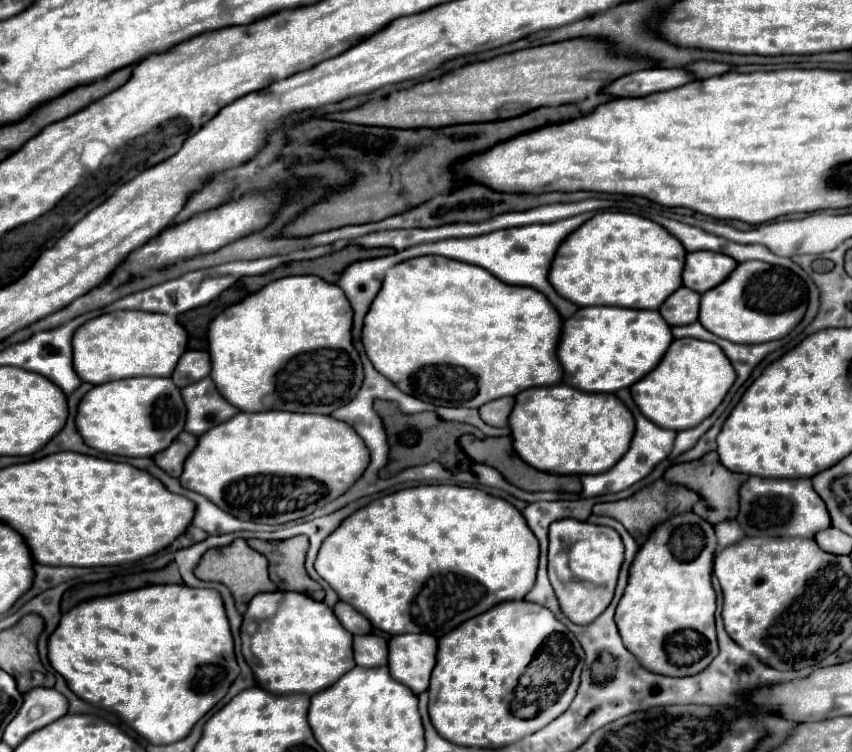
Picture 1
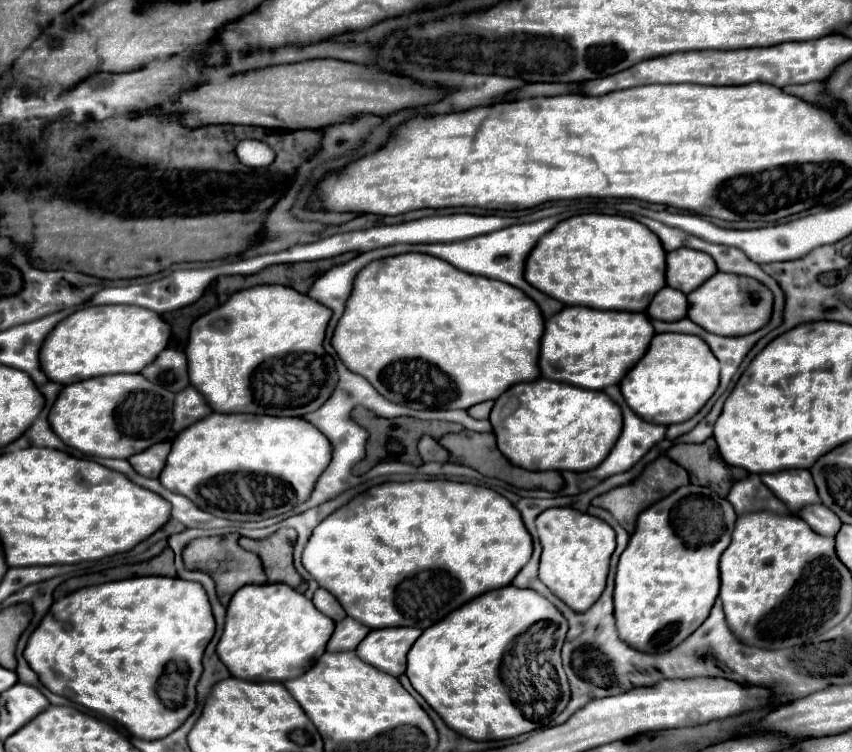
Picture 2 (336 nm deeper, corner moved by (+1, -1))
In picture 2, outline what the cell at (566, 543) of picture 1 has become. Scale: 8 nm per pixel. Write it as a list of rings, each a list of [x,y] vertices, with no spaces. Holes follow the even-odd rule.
[[[552,507],[536,517],[536,529],[542,545],[538,577],[574,611],[586,611],[598,601],[606,587],[610,557],[616,549],[614,529],[588,513],[574,507]]]

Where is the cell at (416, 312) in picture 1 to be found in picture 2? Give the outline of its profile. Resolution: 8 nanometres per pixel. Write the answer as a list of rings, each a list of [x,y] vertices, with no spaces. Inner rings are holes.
[[[402,253],[402,255],[394,255],[394,257],[376,259],[368,267],[364,267],[360,271],[360,275],[356,275],[356,283],[352,285],[352,295],[348,297],[348,307],[346,307],[344,315],[340,317],[340,323],[336,325],[330,343],[336,349],[342,363],[350,371],[364,375],[372,383],[372,387],[376,387],[376,391],[380,391],[380,395],[384,395],[384,399],[390,399],[392,403],[398,403],[398,405],[404,405],[410,409],[470,409],[476,403],[482,403],[488,399],[498,399],[508,387],[512,387],[516,383],[524,383],[524,381],[532,381],[532,379],[540,377],[538,351],[540,351],[542,333],[544,333],[544,317],[542,317],[538,305],[532,303],[532,299],[528,299],[528,295],[524,295],[520,289],[516,289],[508,283],[496,281],[496,279],[460,271],[432,255]]]

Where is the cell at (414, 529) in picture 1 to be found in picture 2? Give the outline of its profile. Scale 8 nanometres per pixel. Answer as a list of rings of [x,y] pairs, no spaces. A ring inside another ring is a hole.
[[[426,479],[426,481],[404,481],[404,483],[394,483],[394,481],[386,481],[382,485],[374,485],[364,493],[358,493],[354,499],[350,499],[344,507],[336,509],[334,513],[330,513],[310,535],[304,551],[302,551],[302,565],[306,567],[306,571],[318,581],[320,587],[324,587],[326,591],[330,591],[340,605],[344,607],[344,611],[364,623],[370,629],[380,629],[380,627],[398,627],[398,625],[410,625],[410,627],[420,627],[426,629],[430,625],[434,625],[436,621],[440,621],[442,617],[446,617],[450,611],[454,611],[456,607],[464,605],[466,601],[492,591],[492,589],[500,589],[512,583],[512,579],[518,575],[520,567],[524,567],[528,563],[532,555],[532,537],[528,535],[524,521],[520,519],[520,513],[516,511],[516,507],[502,497],[500,493],[496,493],[490,487],[484,485],[474,485],[474,483],[460,483],[460,481],[448,481],[448,479]]]

